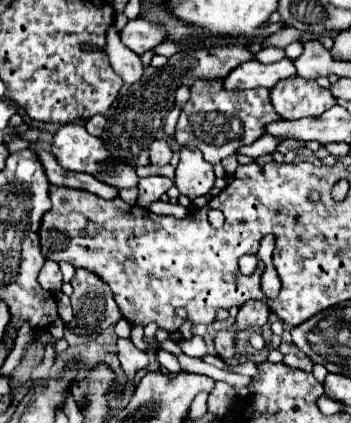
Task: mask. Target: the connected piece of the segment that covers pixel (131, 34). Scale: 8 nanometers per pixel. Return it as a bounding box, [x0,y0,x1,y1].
[121,19,169,55]

